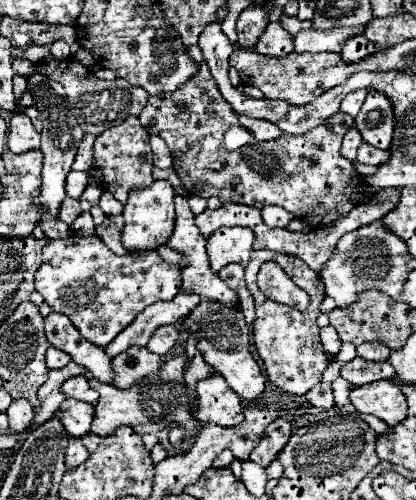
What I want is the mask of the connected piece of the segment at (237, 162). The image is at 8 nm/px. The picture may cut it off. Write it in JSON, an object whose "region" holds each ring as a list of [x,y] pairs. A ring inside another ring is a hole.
{"region":[[[195,44],[195,46],[187,46],[185,52],[199,64],[199,70],[175,92],[157,94],[149,98],[147,106],[139,114],[139,120],[149,134],[155,134],[167,142],[173,154],[173,170],[179,176],[181,186],[187,190],[189,196],[203,196],[203,198],[217,196],[223,202],[237,202],[255,208],[277,204],[313,228],[325,228],[327,224],[333,224],[339,216],[345,216],[347,212],[351,212],[351,208],[363,202],[363,194],[371,188],[365,186],[363,176],[355,172],[353,164],[349,160],[343,160],[341,156],[341,138],[353,126],[351,116],[337,112],[335,116],[327,118],[321,126],[313,128],[307,134],[281,136],[279,140],[271,140],[271,142],[257,142],[251,136],[251,132],[235,124],[239,122],[239,118],[233,112],[233,108],[223,100],[215,84],[215,78],[211,76],[201,56],[201,48]]]}

